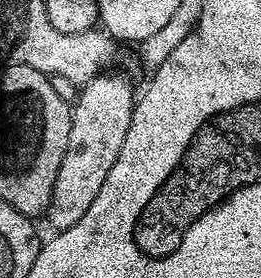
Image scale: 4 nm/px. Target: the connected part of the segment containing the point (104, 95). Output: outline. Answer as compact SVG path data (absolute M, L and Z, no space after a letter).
M113 73L94 75L93 80L84 84L72 104L71 137L67 137L67 153L63 153L63 165L55 177L51 201L47 208L49 223L54 232L66 231L87 213L91 201L95 201L123 141L127 129L131 129L131 117L135 102L135 90L129 83L116 79Z

